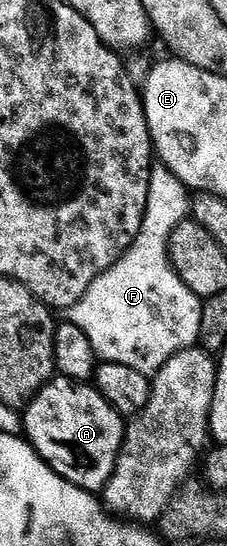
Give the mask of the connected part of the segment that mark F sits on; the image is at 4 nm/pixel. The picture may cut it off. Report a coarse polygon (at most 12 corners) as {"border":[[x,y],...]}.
{"border":[[152,167],[141,230],[65,316],[96,357],[154,374],[200,343],[175,273],[189,189]]}

